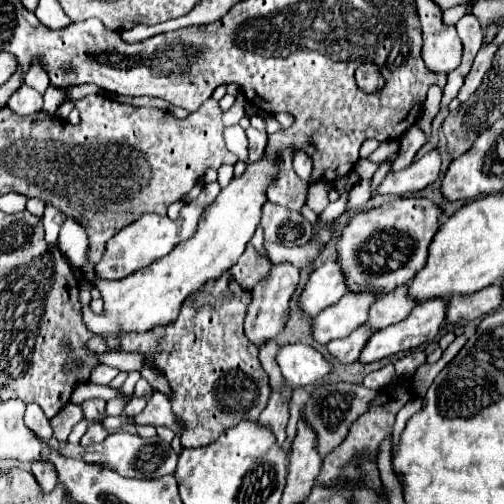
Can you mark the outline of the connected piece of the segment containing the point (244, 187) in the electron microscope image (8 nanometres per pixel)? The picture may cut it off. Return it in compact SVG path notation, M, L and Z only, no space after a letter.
M261 158L259 162L251 164L241 178L231 180L231 184L221 190L215 202L205 208L195 236L173 248L167 256L159 258L155 264L149 264L147 268L133 272L121 282L103 280L95 274L93 286L101 292L107 314L97 316L90 308L90 291L81 288L80 300L87 328L95 334L117 336L119 332L145 332L155 326L173 322L179 316L181 304L189 296L197 294L209 280L217 280L221 274L225 274L243 254L247 242L251 240L259 224L261 206L267 202L265 190L273 180L275 172L277 164L269 164L267 158Z

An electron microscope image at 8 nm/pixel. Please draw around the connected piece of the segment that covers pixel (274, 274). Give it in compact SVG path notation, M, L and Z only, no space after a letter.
M277 264L269 270L269 274L251 290L253 302L247 310L245 318L245 336L249 342L253 342L257 348L273 338L277 338L289 320L289 300L295 292L295 286L299 282L299 270L291 264Z

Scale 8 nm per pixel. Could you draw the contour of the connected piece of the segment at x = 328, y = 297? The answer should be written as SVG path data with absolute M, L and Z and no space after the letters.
M329 258L323 266L311 272L309 282L301 292L299 308L309 316L317 316L323 308L339 302L345 292L345 272L337 258Z

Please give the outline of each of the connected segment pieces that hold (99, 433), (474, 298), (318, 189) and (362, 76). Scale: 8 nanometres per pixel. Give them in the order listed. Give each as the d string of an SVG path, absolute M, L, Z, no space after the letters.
M93 424L81 438L81 446L89 446L89 444L95 444L95 442L103 442L107 438L107 430L103 428L103 424Z
M501 284L487 286L479 292L467 296L451 296L447 306L447 322L455 324L459 320L477 320L497 310L503 304L503 288Z
M315 184L315 186L311 186L309 190L307 190L307 202L305 202L305 206L309 206L315 214L321 214L323 210L325 210L325 206L329 204L329 200L327 200L327 186L325 184Z
M367 62L367 64L361 64L357 70L355 70L355 80L359 84L359 88L363 92L375 92L383 86L383 76L379 74L377 66Z

